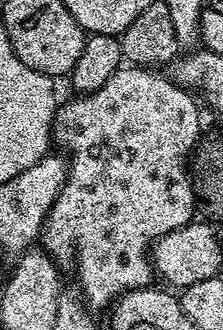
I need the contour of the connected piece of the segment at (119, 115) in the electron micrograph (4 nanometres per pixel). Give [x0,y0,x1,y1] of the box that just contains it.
[39,66,203,310]

